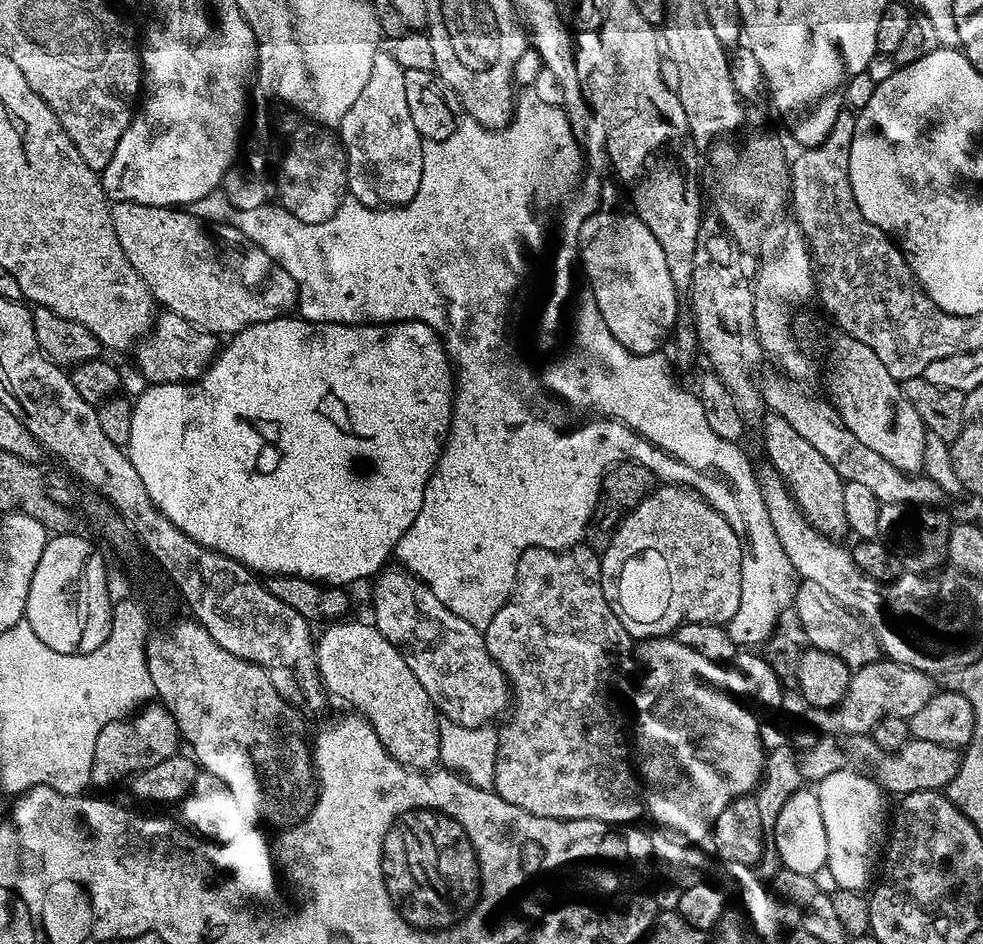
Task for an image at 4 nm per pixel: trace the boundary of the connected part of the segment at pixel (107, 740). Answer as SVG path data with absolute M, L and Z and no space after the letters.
M148 702L124 719L111 720L106 726L102 726L98 742L94 742L92 784L104 788L107 784L118 783L119 780L120 783L127 781L136 771L165 761L179 753L181 748L182 737L170 710L159 702Z

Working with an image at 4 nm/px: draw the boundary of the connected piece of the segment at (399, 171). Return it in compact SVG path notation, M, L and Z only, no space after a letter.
M377 50L362 94L358 94L354 106L346 110L346 118L338 125L346 158L347 195L367 208L408 204L418 194L425 141L414 130L414 122L410 122L404 70L391 51Z

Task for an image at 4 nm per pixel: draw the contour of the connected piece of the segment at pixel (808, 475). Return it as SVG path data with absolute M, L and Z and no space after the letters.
M768 414L765 418L764 446L773 466L777 468L773 469L787 484L790 495L804 511L804 517L827 536L840 538L843 532L847 533L849 526L844 505L845 481L840 479L838 470L834 470L834 466L830 466L830 462L782 416Z

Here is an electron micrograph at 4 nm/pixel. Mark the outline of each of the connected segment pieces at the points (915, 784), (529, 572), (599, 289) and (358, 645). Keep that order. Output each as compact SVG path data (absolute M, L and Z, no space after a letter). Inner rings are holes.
M870 737L857 746L857 752L864 754L861 765L866 766L873 780L884 789L885 793L897 792L903 798L912 792L935 792L947 789L948 783L960 769L961 749L950 746L938 746L938 742L922 742L909 739L897 752L887 752L879 748L877 741Z
M580 548L580 552L568 552L568 556L552 556L552 552L528 552L528 556L524 556L524 564L520 564L520 580L548 580L550 598L540 598L540 604L536 606L538 614L542 614L538 618L542 622L538 624L530 622L528 627L502 627L492 624L483 629L486 650L490 658L494 658L494 662L504 671L511 696L510 715L498 728L498 750L494 762L492 788L503 800L510 802L510 806L518 806L542 818L555 820L594 818L607 824L630 824L639 821L639 816L645 815L646 800L642 795L642 784L638 779L633 757L630 755L629 737L628 740L624 737L624 708L620 705L620 687L624 684L624 667L627 666L628 660L630 664L630 657L634 652L634 641L632 635L626 630L626 626L616 624L616 620L612 620L612 612L604 608L604 596L600 596L602 584L596 584L596 560L592 560L592 552L584 552L584 548ZM564 580L570 580L570 586L588 586L588 590L564 590L560 584Z
M597 210L586 218L586 222L582 222L582 230L580 231L580 262L579 267L582 269L583 279L594 294L594 302L598 302L598 310L602 310L602 322L606 322L606 326L610 326L610 334L614 334L614 338L618 338L618 342L622 342L622 346L626 346L632 352L637 352L643 356L649 356L652 352L659 352L665 346L664 339L673 335L680 316L680 298L681 293L677 291L672 278L670 278L669 267L666 266L665 251L659 246L657 238L650 232L648 227L644 225L639 217L635 214L627 216L624 212L603 212Z
M329 623L321 636L319 633L314 644L319 681L335 699L345 700L349 709L367 720L390 758L407 768L435 769L440 758L440 724L426 690L406 666L406 658L386 642L375 624L348 623Z

